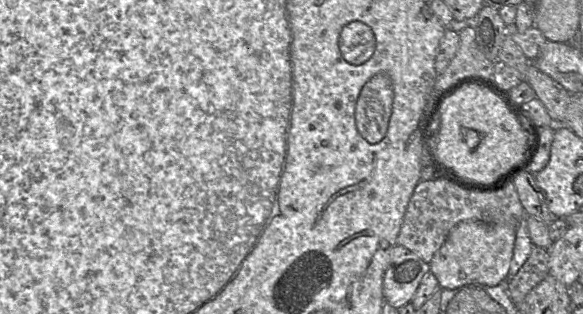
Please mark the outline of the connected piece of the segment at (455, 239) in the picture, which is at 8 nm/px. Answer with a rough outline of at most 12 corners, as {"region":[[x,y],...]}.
{"region":[[458,223],[429,263],[442,289],[508,279],[515,226]]}

